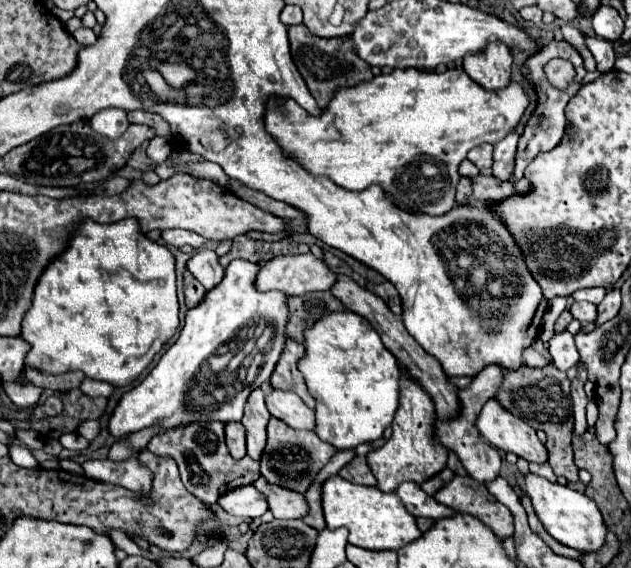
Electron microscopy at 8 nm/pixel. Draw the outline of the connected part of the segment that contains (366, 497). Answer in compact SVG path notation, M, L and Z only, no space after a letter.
M339 475L329 477L323 483L323 511L329 529L347 527L349 543L371 551L399 551L423 535L417 527L417 519L405 511L397 493L383 493L377 487L355 485Z

